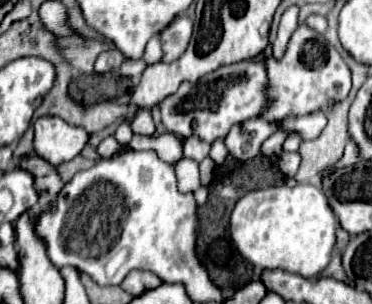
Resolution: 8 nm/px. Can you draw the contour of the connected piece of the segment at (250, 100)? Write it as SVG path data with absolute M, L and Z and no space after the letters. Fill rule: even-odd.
M265 51L263 61L249 59L233 65L223 65L195 83L189 81L183 83L173 97L167 97L159 105L163 115L163 125L175 135L197 137L205 143L213 143L215 139L225 139L233 125L259 117L271 105L267 95L269 89L269 77L265 67L267 57L269 51Z

